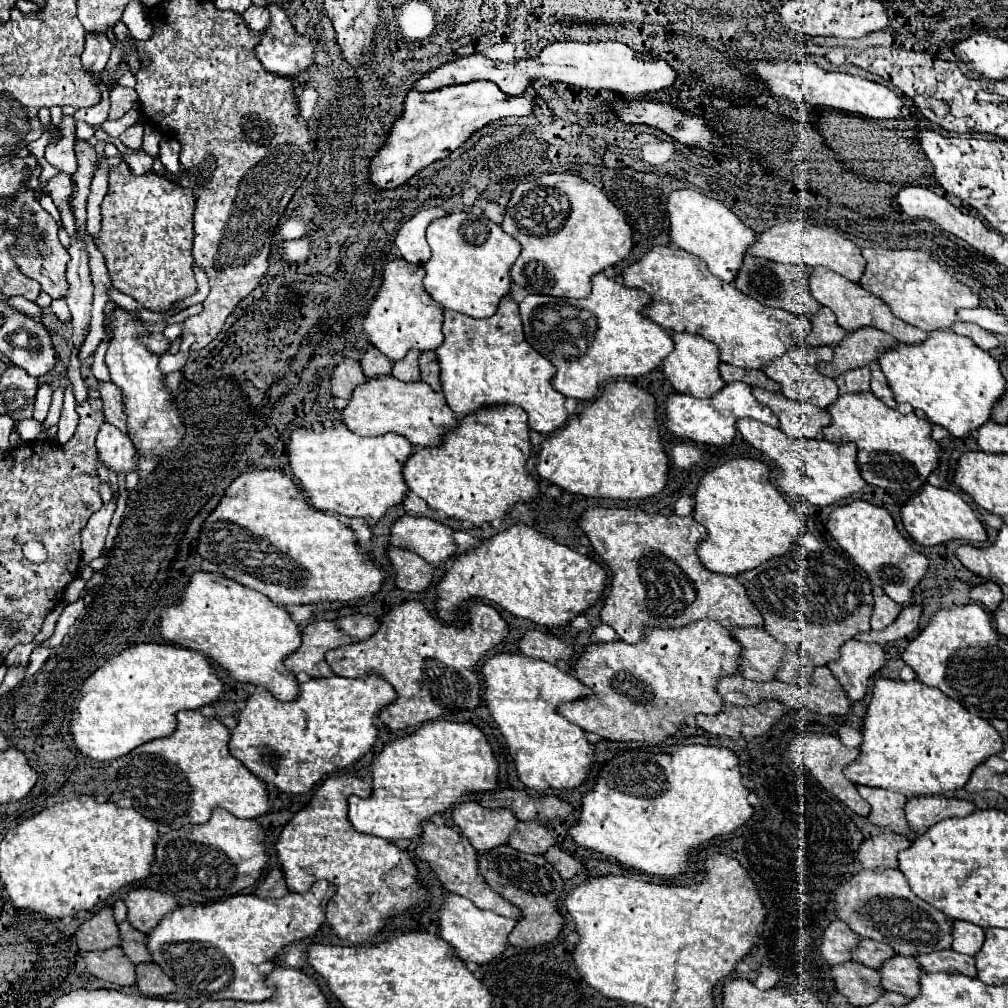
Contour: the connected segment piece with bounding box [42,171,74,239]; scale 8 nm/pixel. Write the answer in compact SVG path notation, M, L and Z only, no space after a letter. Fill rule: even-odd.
M58 171L52 179L48 179L44 185L42 185L42 193L50 195L54 205L58 207L60 211L60 219L62 219L62 225L66 227L69 237L72 239L74 234L74 221L72 221L72 215L70 215L70 209L68 209L68 197L72 195L72 181L70 181L70 175L64 173L64 171Z

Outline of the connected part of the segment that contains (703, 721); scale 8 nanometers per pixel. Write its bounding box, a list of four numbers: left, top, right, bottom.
[698,701,784,737]

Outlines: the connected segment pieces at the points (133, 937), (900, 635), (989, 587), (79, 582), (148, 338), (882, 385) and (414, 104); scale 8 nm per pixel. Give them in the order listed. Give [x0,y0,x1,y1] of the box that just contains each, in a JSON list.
[[120,921,152,963],[856,605,922,645],[970,581,1004,611],[64,578,86,603],[142,333,170,355],[872,369,896,407],[370,81,536,189]]

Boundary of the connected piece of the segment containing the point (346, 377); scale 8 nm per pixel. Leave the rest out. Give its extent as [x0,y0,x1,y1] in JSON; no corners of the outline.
[332,359,366,401]

